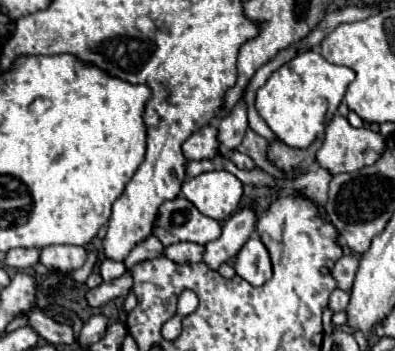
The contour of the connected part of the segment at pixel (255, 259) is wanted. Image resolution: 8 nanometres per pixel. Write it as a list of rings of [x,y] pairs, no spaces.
[[[251,237],[235,257],[235,273],[249,281],[251,285],[263,285],[271,279],[271,259],[269,251],[259,237]]]

